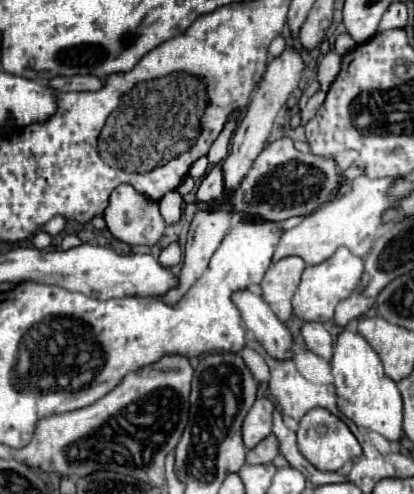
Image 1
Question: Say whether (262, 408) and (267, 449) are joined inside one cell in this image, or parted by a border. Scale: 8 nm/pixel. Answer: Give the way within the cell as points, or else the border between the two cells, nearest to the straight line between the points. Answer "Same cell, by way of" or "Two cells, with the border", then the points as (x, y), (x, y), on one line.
Two cells, with the border (247, 451), (253, 450), (260, 442), (262, 442), (262, 440), (265, 440), (272, 433)

